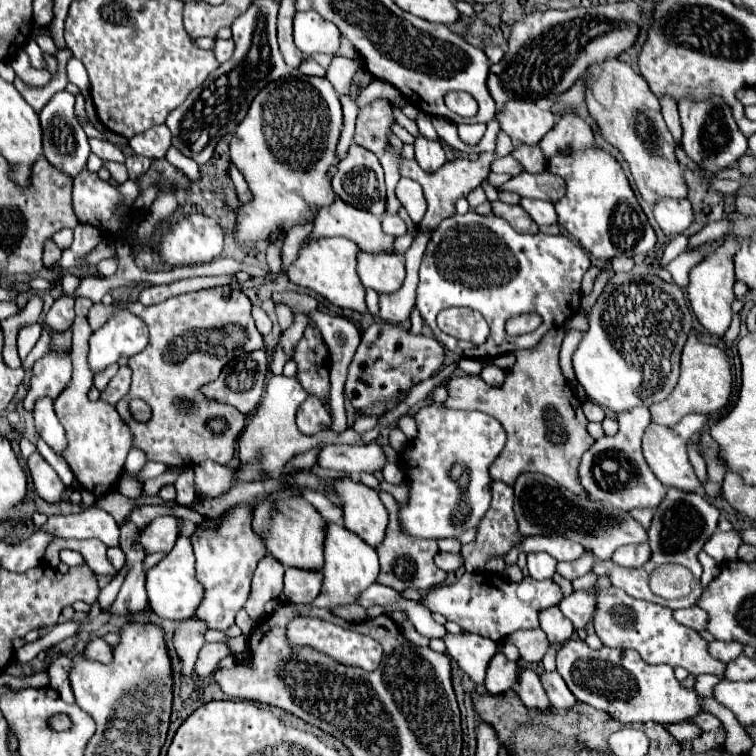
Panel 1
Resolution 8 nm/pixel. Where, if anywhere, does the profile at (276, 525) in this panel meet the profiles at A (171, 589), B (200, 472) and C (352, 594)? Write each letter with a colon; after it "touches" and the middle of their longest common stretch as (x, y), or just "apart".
A: apart
B: apart
C: touches (323, 547)

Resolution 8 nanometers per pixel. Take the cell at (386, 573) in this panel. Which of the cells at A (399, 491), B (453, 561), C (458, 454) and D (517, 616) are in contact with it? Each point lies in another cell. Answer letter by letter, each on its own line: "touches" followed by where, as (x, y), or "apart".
A: touches (391, 496)
B: touches (437, 565)
C: touches (409, 533)
D: touches (430, 589)

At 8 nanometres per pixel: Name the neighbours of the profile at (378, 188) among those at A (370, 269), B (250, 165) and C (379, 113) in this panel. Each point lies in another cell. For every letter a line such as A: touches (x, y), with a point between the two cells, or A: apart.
A: apart
B: touches (331, 179)
C: touches (365, 148)

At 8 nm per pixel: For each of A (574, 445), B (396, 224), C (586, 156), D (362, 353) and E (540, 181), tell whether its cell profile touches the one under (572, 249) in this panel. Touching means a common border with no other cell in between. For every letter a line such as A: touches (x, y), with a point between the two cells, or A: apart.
A: touches (538, 340)
B: apart
C: touches (579, 244)
D: touches (440, 343)
E: apart

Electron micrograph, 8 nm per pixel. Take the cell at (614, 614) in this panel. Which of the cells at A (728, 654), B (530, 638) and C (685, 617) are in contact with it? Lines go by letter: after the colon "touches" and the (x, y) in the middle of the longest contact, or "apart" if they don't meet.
A: touches (713, 656)
B: apart
C: touches (683, 624)

